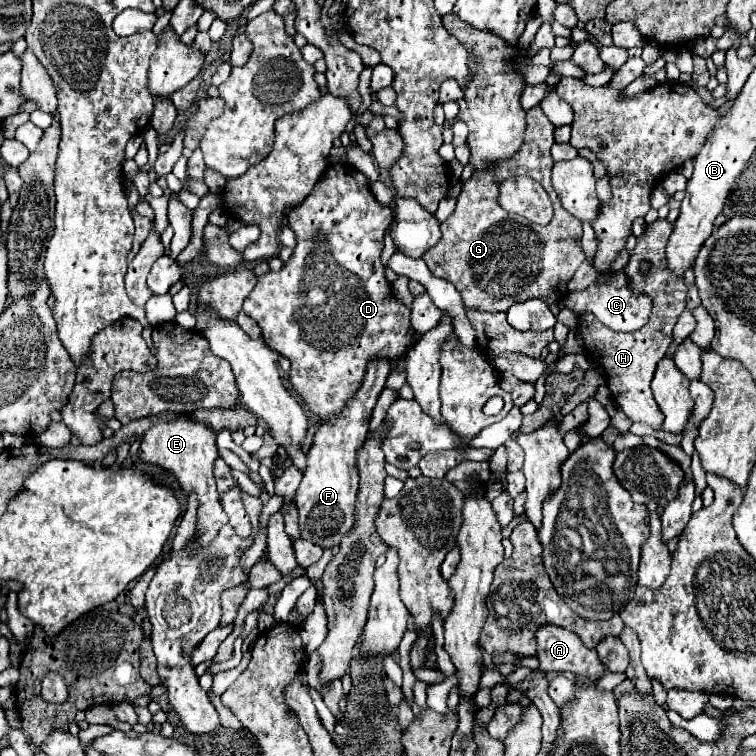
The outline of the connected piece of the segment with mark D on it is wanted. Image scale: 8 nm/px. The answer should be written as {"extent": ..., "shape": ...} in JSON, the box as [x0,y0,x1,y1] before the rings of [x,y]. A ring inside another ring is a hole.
{"extent":[243,164,417,420],"shape":[[[331,164],[315,184],[313,192],[287,214],[287,224],[297,236],[291,260],[281,272],[261,276],[257,286],[245,298],[243,312],[259,324],[265,344],[289,358],[291,384],[305,404],[323,420],[337,416],[337,412],[341,412],[341,408],[357,394],[369,360],[385,358],[397,362],[415,342],[417,332],[411,326],[411,308],[395,296],[379,258],[383,236],[391,222],[393,210],[375,200],[367,178],[357,168],[351,164]]]}

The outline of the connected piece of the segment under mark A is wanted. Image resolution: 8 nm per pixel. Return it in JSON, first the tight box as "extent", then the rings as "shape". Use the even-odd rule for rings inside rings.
{"extent":[535,624,605,680],"shape":[[[547,624],[535,636],[541,672],[565,672],[591,680],[599,680],[605,674],[597,652],[585,648],[575,632]]]}

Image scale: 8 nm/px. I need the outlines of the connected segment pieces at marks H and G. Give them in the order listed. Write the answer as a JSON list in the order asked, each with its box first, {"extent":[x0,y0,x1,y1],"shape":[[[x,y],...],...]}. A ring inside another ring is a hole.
[{"extent":[579,220,687,432],"shape":[[[657,220],[655,224],[649,224],[645,232],[637,238],[637,246],[631,252],[629,264],[625,268],[631,280],[631,286],[637,292],[649,294],[653,300],[651,318],[643,328],[639,328],[637,332],[621,334],[604,327],[593,314],[581,314],[583,320],[579,320],[579,334],[585,340],[587,354],[591,356],[593,362],[603,366],[607,374],[607,386],[613,392],[613,398],[619,404],[619,408],[627,414],[631,422],[649,424],[657,432],[661,430],[661,410],[653,400],[649,382],[653,378],[657,362],[667,354],[673,342],[673,326],[677,324],[681,312],[685,310],[685,292],[687,292],[687,286],[683,284],[683,280],[675,276],[665,264],[665,244],[671,230],[673,230],[673,224],[669,224],[667,220]],[[641,262],[651,264],[649,274],[641,272]]]},{"extent":[423,106,585,312],"shape":[[[533,106],[527,112],[523,146],[505,164],[485,172],[473,172],[463,184],[455,212],[441,224],[441,240],[423,254],[433,276],[449,280],[461,292],[467,310],[507,312],[515,302],[531,298],[539,298],[545,304],[561,302],[567,292],[567,282],[585,260],[585,254],[577,244],[577,238],[583,234],[581,222],[561,208],[559,196],[551,184],[553,158],[549,150],[555,142],[553,132],[555,126],[549,122],[541,106]],[[513,176],[531,176],[545,188],[555,206],[551,224],[531,224],[521,216],[507,214],[499,206],[497,182]]]}]

